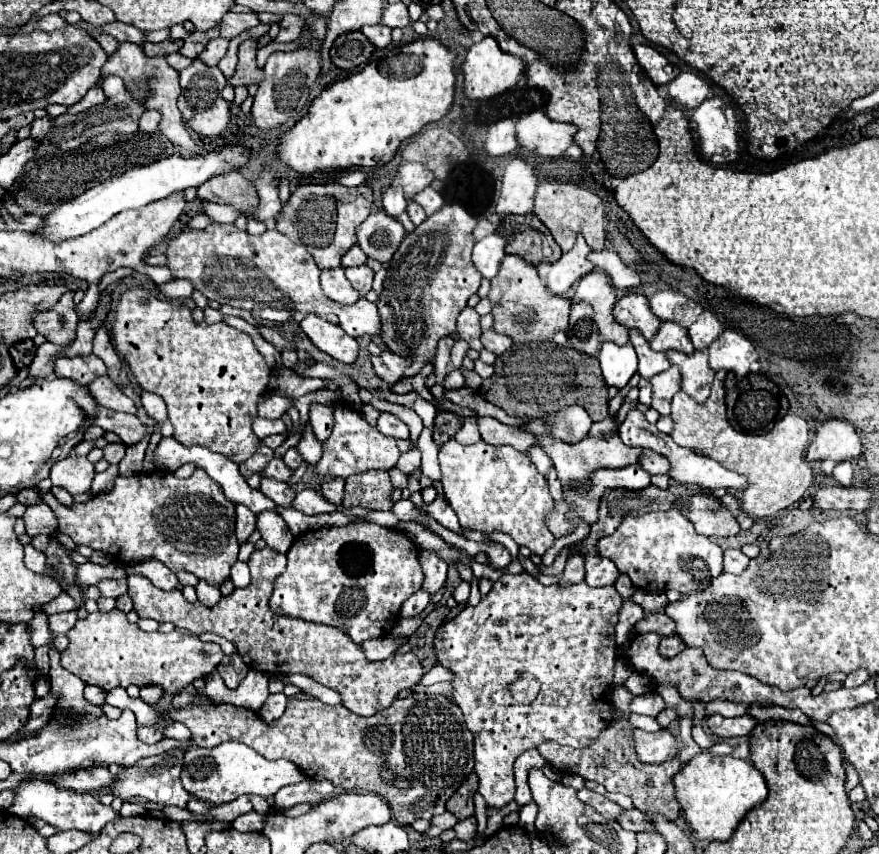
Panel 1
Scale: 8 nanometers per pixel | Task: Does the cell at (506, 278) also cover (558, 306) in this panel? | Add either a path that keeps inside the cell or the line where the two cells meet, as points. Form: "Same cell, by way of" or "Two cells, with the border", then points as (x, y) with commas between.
Same cell, by way of (512, 283)

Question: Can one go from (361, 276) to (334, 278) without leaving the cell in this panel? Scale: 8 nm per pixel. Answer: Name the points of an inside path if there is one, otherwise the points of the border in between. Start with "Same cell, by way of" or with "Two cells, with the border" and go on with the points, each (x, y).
Two cells, with the border (345, 269), (347, 279), (351, 282), (353, 289), (356, 289), (363, 297)

